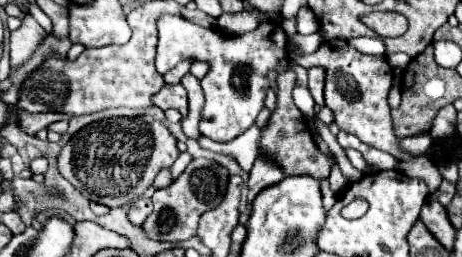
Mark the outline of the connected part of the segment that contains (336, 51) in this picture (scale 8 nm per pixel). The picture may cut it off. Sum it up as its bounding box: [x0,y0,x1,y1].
[295,40,407,160]

